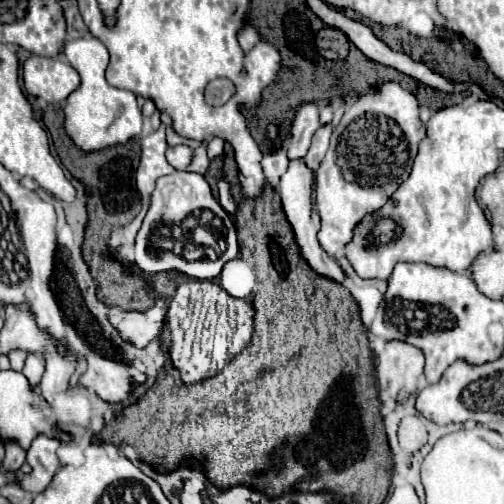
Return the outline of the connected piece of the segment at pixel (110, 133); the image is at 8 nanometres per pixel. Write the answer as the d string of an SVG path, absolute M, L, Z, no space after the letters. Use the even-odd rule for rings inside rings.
M72 39L64 45L64 57L82 79L80 87L68 97L68 105L64 107L64 129L74 143L84 151L98 151L140 137L142 111L136 103L136 95L128 89L112 87L104 77L108 65L106 45L98 39Z

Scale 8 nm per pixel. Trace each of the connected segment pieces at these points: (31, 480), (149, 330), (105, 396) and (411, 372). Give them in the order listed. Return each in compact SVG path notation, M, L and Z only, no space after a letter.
M38 435L32 441L32 447L26 453L26 461L32 467L30 475L24 475L20 481L20 487L30 491L32 495L42 493L54 479L58 467L60 467L60 459L56 455L60 441L56 439L48 439L46 435Z
M168 301L156 303L156 307L148 311L124 311L120 307L114 307L110 311L110 319L116 323L116 329L126 341L136 347L146 347L152 339L162 335L166 325L166 311Z
M98 353L86 357L88 369L80 377L80 385L94 389L96 395L106 403L122 403L134 391L134 385L146 381L144 365L136 357L136 363L118 363L104 359Z
M370 339L370 347L376 355L376 381L382 401L406 399L412 391L418 391L418 379L424 369L422 349L406 341Z

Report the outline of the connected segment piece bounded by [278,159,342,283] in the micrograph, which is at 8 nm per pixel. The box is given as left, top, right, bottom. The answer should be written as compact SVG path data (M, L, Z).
M292 159L288 165L288 171L280 177L280 185L278 185L278 193L282 197L282 205L286 211L286 217L294 229L300 253L304 255L304 259L310 263L310 267L330 279L336 279L338 283L342 283L342 269L336 263L334 257L330 257L318 243L318 229L320 229L320 219L314 213L314 187L316 187L316 173L306 165L304 159Z

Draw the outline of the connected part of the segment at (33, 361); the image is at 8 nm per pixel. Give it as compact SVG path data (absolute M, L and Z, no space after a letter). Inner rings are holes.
M28 355L26 365L24 365L22 373L30 379L30 383L32 383L32 385L36 385L36 383L40 383L40 379L42 379L42 373L44 373L44 363L42 363L36 355Z

